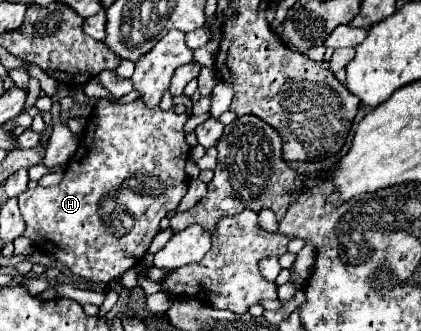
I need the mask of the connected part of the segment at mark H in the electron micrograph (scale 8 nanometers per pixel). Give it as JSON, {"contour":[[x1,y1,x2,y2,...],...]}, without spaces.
{"contour":[[98,100,80,136,80,146,66,164,62,182,50,188,36,186,18,196,18,206,26,222,22,236,32,240,40,252,54,254,74,274,98,284,106,284,138,264,160,232,160,220,180,204,188,190,188,176,184,172,190,154,190,146,184,140,186,120,188,114,176,114,174,108,148,108,140,100,128,104]]}

